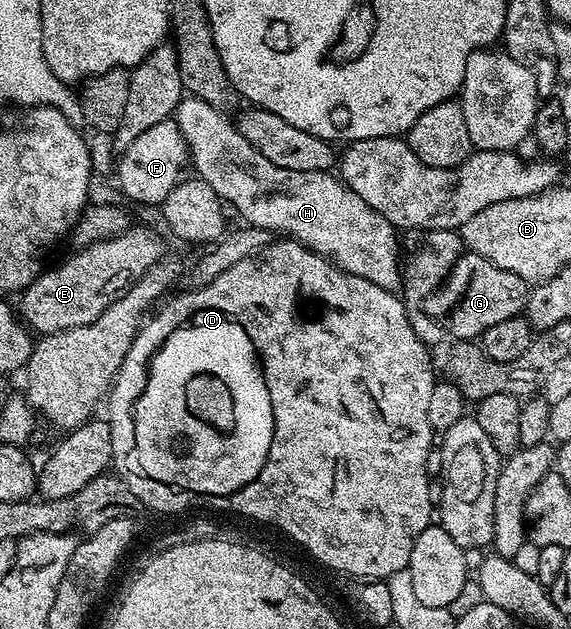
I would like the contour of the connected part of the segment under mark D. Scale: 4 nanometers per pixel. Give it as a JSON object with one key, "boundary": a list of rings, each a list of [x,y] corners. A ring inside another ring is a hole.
{"boundary":[[[290,239],[272,240],[254,259],[233,263],[233,267],[229,267],[229,271],[224,271],[222,275],[217,275],[213,283],[192,288],[190,291],[192,293],[183,293],[180,297],[172,296],[140,328],[135,342],[129,347],[129,355],[119,369],[119,374],[115,376],[115,384],[112,385],[109,400],[106,402],[108,405],[105,417],[111,427],[113,447],[133,443],[129,409],[133,405],[131,401],[139,395],[143,385],[263,385],[271,411],[271,461],[263,473],[263,505],[253,501],[257,497],[257,491],[255,487],[249,487],[249,491],[245,489],[245,497],[235,495],[229,501],[223,499],[221,506],[240,509],[243,513],[279,522],[279,525],[290,530],[299,541],[314,549],[323,561],[351,570],[353,579],[359,573],[365,579],[386,579],[397,571],[406,569],[409,555],[413,555],[413,543],[417,543],[417,535],[421,535],[421,531],[425,531],[433,521],[433,489],[431,493],[431,485],[427,482],[427,460],[433,457],[433,430],[429,425],[428,404],[437,376],[431,366],[431,353],[414,334],[402,300],[392,290],[382,289],[377,287],[377,283],[369,283],[369,279],[347,273],[320,253],[314,253],[298,241]]]}

